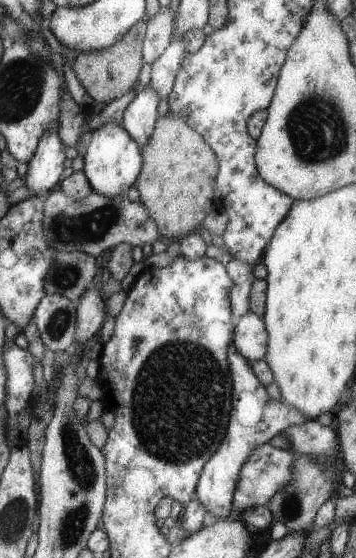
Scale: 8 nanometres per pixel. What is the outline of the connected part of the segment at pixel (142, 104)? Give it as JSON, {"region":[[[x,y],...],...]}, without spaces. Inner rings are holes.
{"region":[[[148,83],[140,92],[135,93],[135,98],[127,104],[123,112],[121,128],[129,134],[131,140],[135,141],[139,150],[143,150],[153,132],[158,117],[158,104],[159,96]]]}

